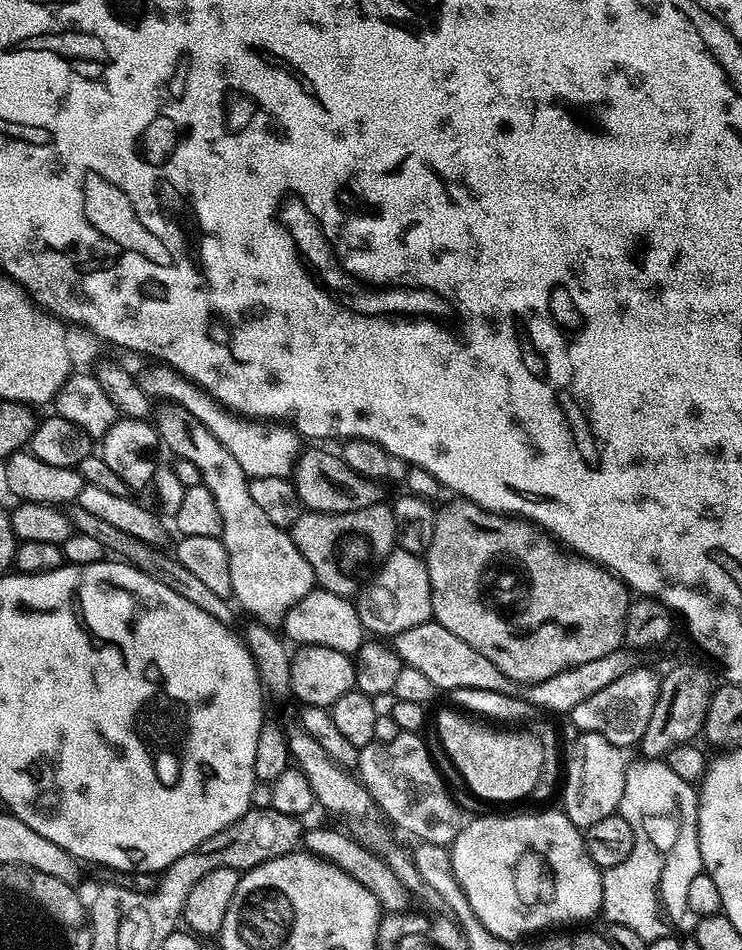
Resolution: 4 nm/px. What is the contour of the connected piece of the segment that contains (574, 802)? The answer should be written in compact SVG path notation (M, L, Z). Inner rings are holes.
M580 732L577 737L577 740L566 748L566 763L562 768L562 810L568 815L570 822L574 822L576 828L587 830L601 818L617 815L630 760L629 757L624 757L627 756L625 749L602 738L602 734Z

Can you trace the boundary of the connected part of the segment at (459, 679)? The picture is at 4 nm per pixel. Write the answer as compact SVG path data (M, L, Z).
M435 619L426 621L422 626L410 626L410 630L402 630L402 634L394 637L394 649L400 655L404 666L419 670L425 678L430 678L438 690L453 688L473 688L474 690L509 691L510 681L490 658L478 654L474 646L466 646L462 638L450 634L446 626L436 623Z

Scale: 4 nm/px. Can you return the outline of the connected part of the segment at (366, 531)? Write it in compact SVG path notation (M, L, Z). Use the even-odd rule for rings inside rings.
M387 503L349 512L304 510L292 523L290 535L302 558L310 562L310 570L314 570L317 585L349 598L359 593L365 581L397 547L394 514Z

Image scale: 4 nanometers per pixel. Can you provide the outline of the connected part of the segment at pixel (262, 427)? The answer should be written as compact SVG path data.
M159 362L153 365L153 368L144 368L135 373L136 384L144 395L149 398L158 396L159 401L178 404L190 410L190 414L194 414L194 418L198 418L198 422L202 422L202 426L206 426L206 430L210 430L210 434L214 434L214 438L218 438L218 442L222 442L222 446L234 454L238 466L246 470L249 478L282 478L293 475L296 459L302 451L302 437L295 428L284 422L265 422L260 418L237 414L220 404L193 380L188 380L177 368Z

